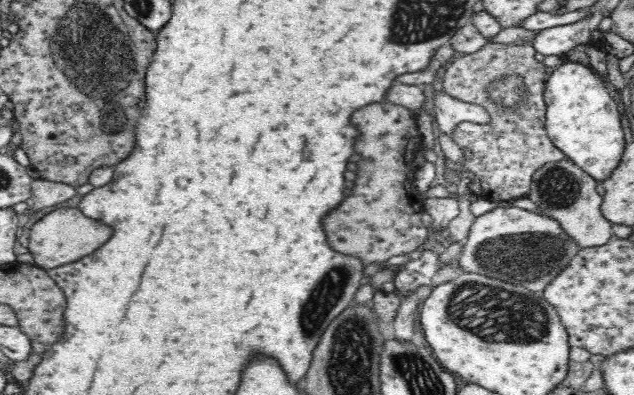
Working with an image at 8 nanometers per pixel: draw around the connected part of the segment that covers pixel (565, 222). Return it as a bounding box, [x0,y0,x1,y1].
[526,157,614,249]

